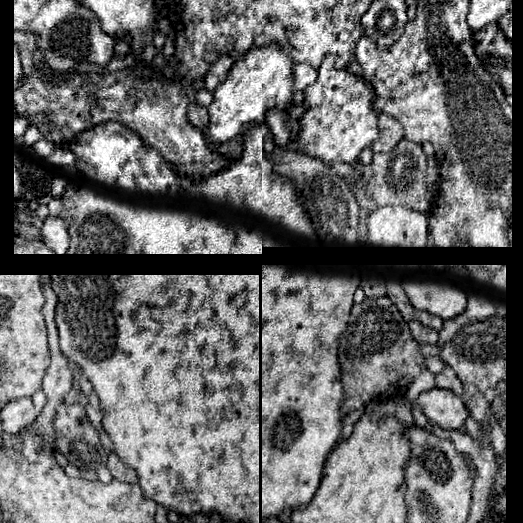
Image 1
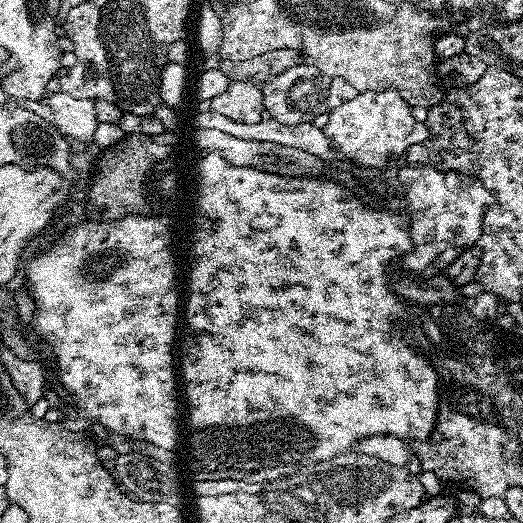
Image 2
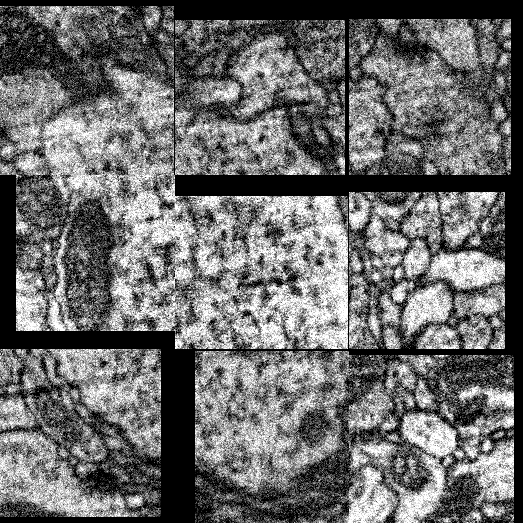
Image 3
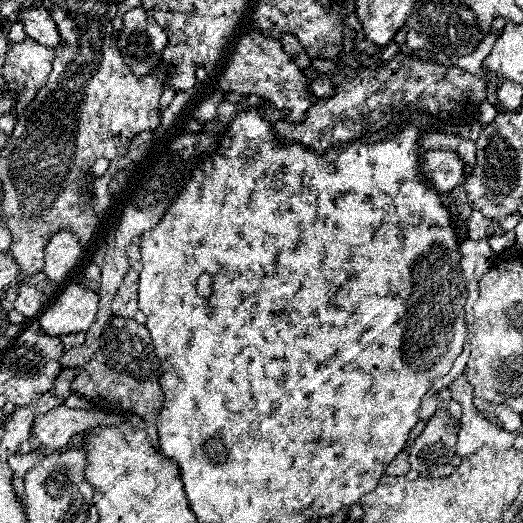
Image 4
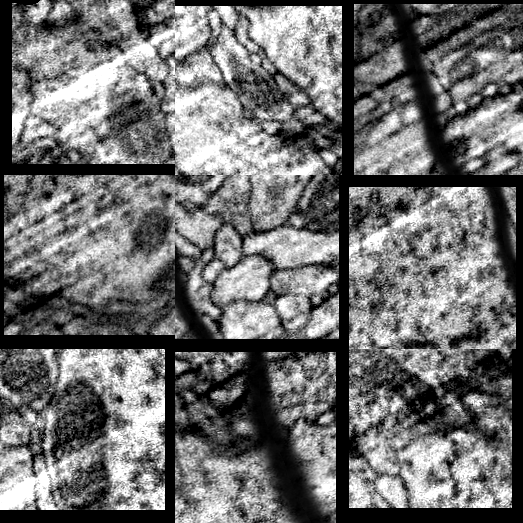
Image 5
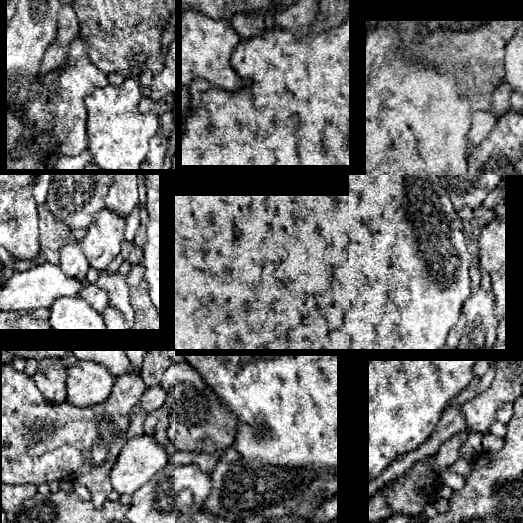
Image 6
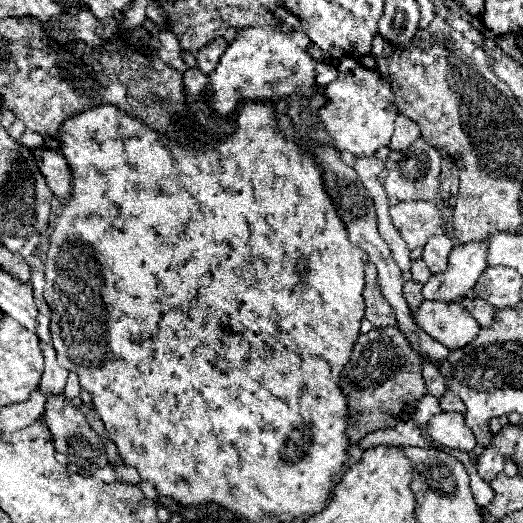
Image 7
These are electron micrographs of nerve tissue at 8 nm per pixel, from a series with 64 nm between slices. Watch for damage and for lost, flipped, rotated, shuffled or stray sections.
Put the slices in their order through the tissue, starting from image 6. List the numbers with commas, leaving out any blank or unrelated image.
6, 3, 5, 2, 7, 1, 4

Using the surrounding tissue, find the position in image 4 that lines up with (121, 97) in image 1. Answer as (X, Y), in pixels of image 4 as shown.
(397, 75)

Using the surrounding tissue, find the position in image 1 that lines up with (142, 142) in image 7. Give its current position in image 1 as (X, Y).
(147, 162)

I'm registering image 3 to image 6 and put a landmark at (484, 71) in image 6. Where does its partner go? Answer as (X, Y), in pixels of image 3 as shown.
(8, 116)

